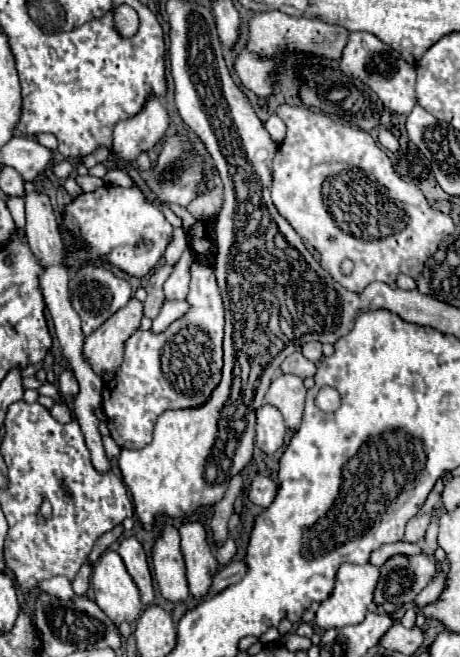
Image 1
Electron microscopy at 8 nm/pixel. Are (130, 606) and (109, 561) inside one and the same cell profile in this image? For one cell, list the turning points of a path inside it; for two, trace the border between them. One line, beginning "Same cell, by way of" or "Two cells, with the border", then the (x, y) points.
Same cell, by way of (131, 593)

